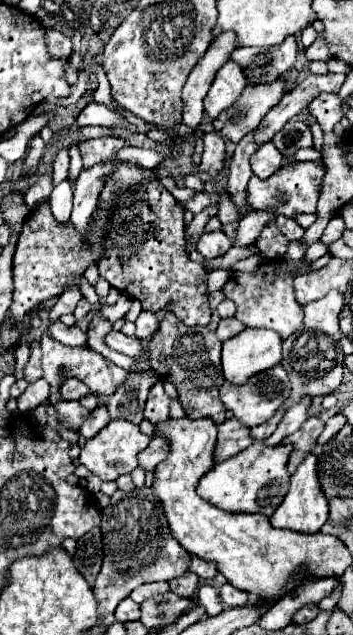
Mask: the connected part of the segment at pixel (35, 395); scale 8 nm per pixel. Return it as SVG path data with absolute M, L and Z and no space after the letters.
M46 380L32 382L28 384L26 392L16 400L16 408L20 412L30 412L36 406L40 406L44 400L48 400L48 394L50 394L50 384Z

